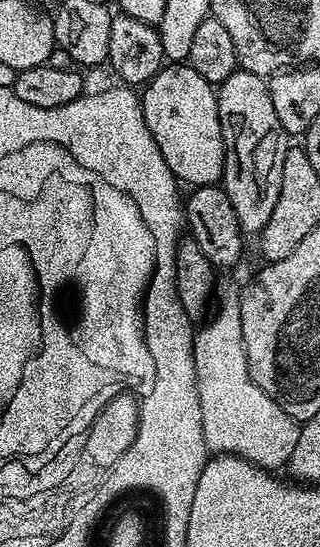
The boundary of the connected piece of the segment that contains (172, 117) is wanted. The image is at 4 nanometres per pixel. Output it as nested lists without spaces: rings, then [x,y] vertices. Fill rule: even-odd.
[[[170,62],[141,89],[140,103],[144,122],[148,122],[148,130],[156,138],[156,146],[164,154],[164,162],[168,162],[174,179],[189,186],[218,184],[226,161],[226,147],[215,85],[200,78],[189,63]]]

